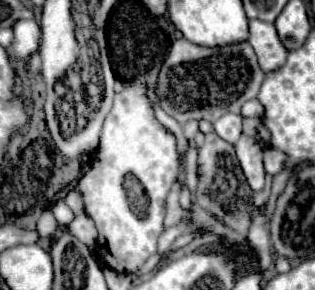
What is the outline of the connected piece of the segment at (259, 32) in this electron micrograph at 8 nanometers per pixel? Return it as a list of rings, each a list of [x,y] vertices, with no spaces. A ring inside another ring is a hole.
[[[249,20],[249,42],[259,58],[259,66],[265,74],[279,70],[283,62],[287,60],[287,50],[281,44],[277,30],[271,22],[259,22]]]

